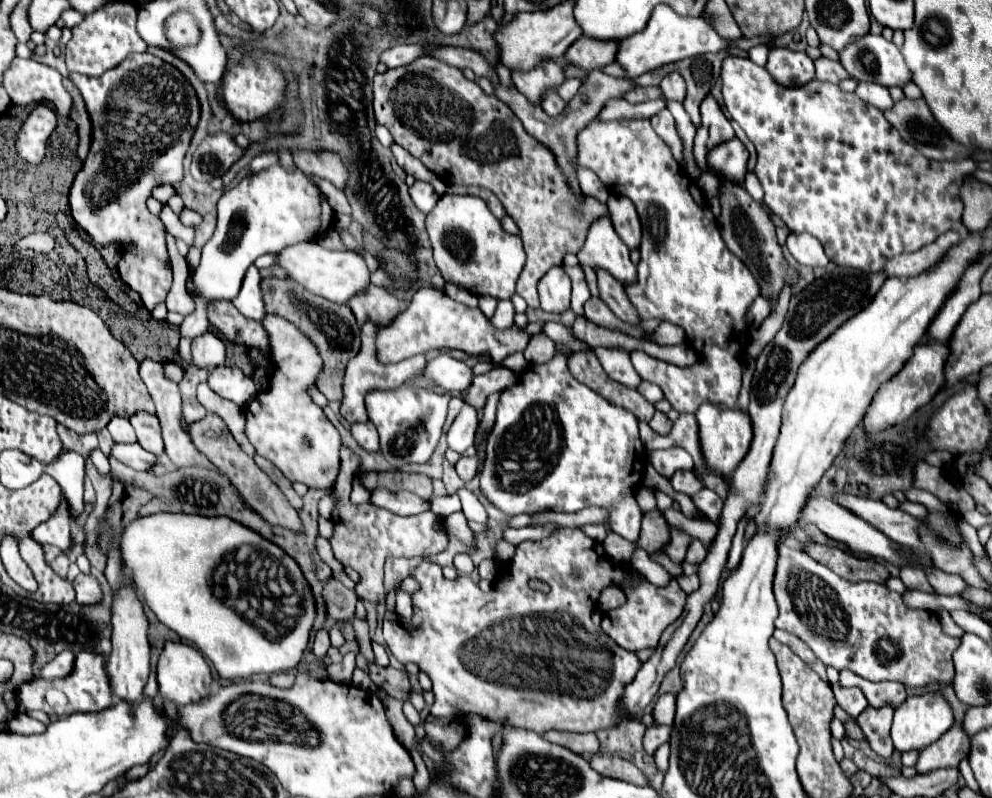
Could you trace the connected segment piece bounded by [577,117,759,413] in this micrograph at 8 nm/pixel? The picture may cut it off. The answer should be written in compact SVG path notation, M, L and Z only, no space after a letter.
M595 117L585 129L577 133L577 163L589 167L605 183L609 191L623 193L637 207L643 239L641 239L641 261L637 265L637 283L627 287L627 297L639 311L641 319L669 319L685 329L689 343L699 353L699 361L691 367L677 367L643 351L631 353L631 363L643 381L651 381L661 387L665 399L679 413L695 413L701 403L725 403L727 407L737 405L737 395L741 389L741 355L747 339L745 313L753 299L759 295L759 286L749 269L737 259L719 235L717 219L707 207L707 199L701 189L685 177L679 163L673 159L671 149L653 131L649 119L619 119L601 121Z

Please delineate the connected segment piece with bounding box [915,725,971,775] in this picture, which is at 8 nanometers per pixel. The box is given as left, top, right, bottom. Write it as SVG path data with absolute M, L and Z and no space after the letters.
M957 725L949 729L939 741L929 745L927 749L919 751L919 759L915 763L915 771L919 775L935 771L935 769L947 769L957 767L959 761L969 753L971 739L963 733L963 727Z

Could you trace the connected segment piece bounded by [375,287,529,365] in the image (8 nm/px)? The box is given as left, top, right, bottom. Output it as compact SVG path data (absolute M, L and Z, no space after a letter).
M421 287L415 291L409 309L397 315L397 319L391 325L379 329L379 335L375 337L375 355L379 355L379 361L387 365L399 363L429 349L459 349L469 355L489 353L493 361L503 361L507 355L523 351L527 343L529 335L517 325L505 331L495 329L491 321L481 313L481 309L471 309L463 303L453 301L441 291Z

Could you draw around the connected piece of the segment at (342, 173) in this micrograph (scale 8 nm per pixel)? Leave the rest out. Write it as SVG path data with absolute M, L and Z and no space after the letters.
M301 151L301 153L295 153L293 155L297 167L305 173L313 173L313 175L319 175L327 181L331 181L335 187L339 189L345 189L345 183L347 183L347 167L345 163L341 161L339 155L335 153L309 153L309 151Z

